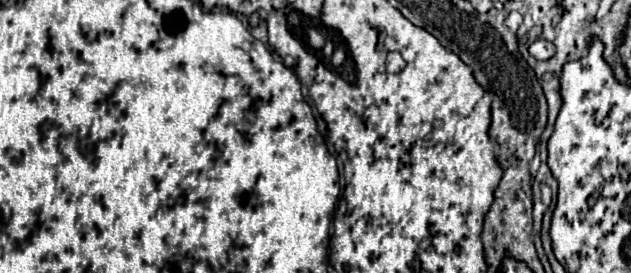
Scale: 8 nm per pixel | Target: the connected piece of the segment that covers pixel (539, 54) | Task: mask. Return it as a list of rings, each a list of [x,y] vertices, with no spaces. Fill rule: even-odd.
[[[536,40],[534,44],[530,44],[528,50],[536,60],[548,60],[554,56],[554,44],[548,40]]]

